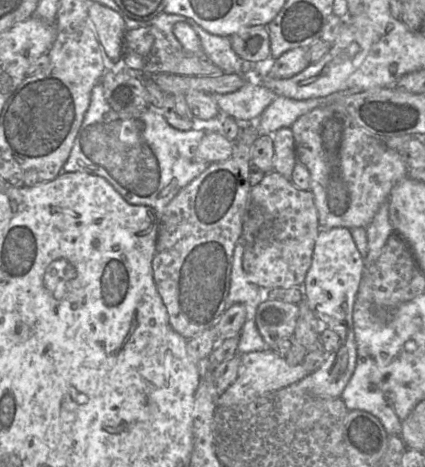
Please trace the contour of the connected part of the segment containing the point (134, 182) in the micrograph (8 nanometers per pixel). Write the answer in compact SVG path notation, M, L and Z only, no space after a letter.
M98 83L91 91L89 107L62 171L103 177L129 204L153 208L160 221L169 202L210 165L197 154L206 133L175 129L153 107L138 112L116 112L108 104L102 84Z

